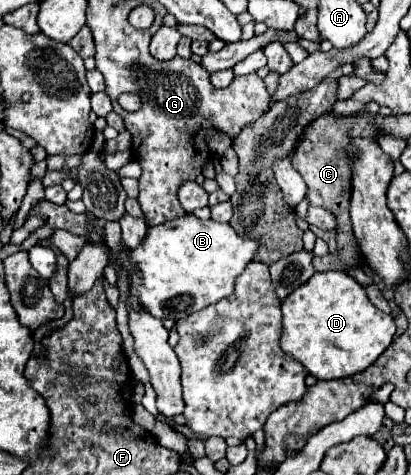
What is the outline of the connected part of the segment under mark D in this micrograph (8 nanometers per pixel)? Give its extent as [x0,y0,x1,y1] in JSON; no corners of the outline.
[279,272,395,380]

